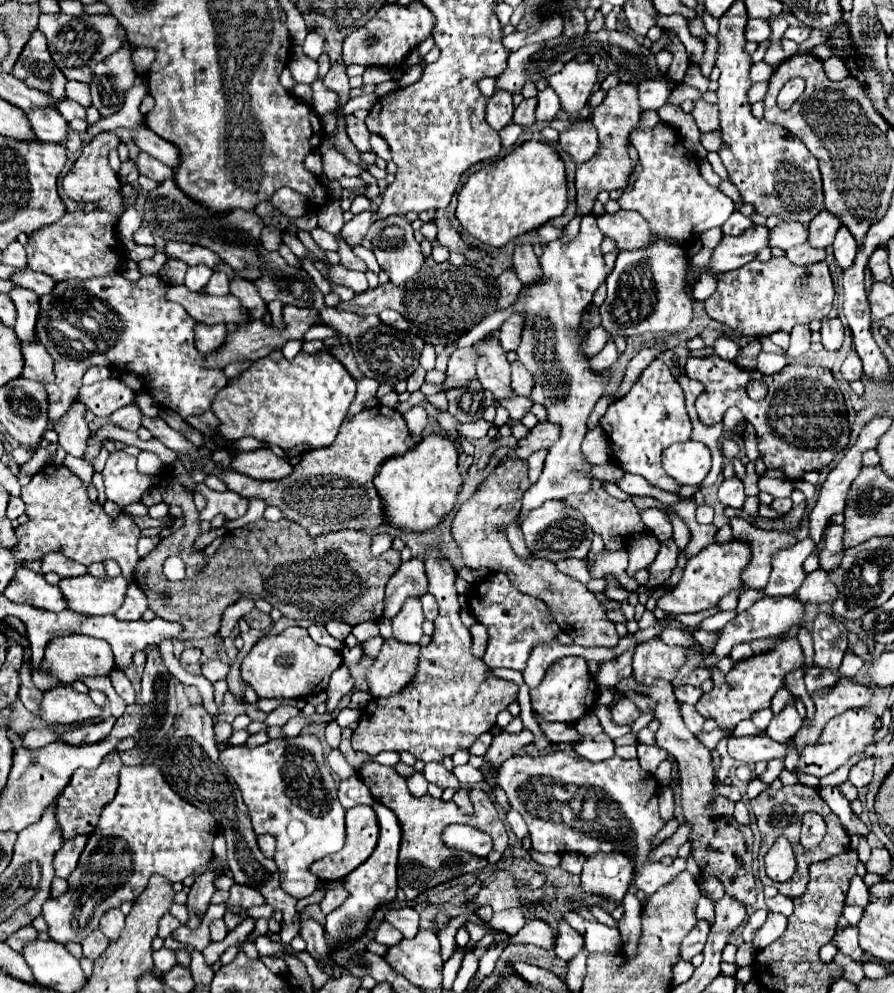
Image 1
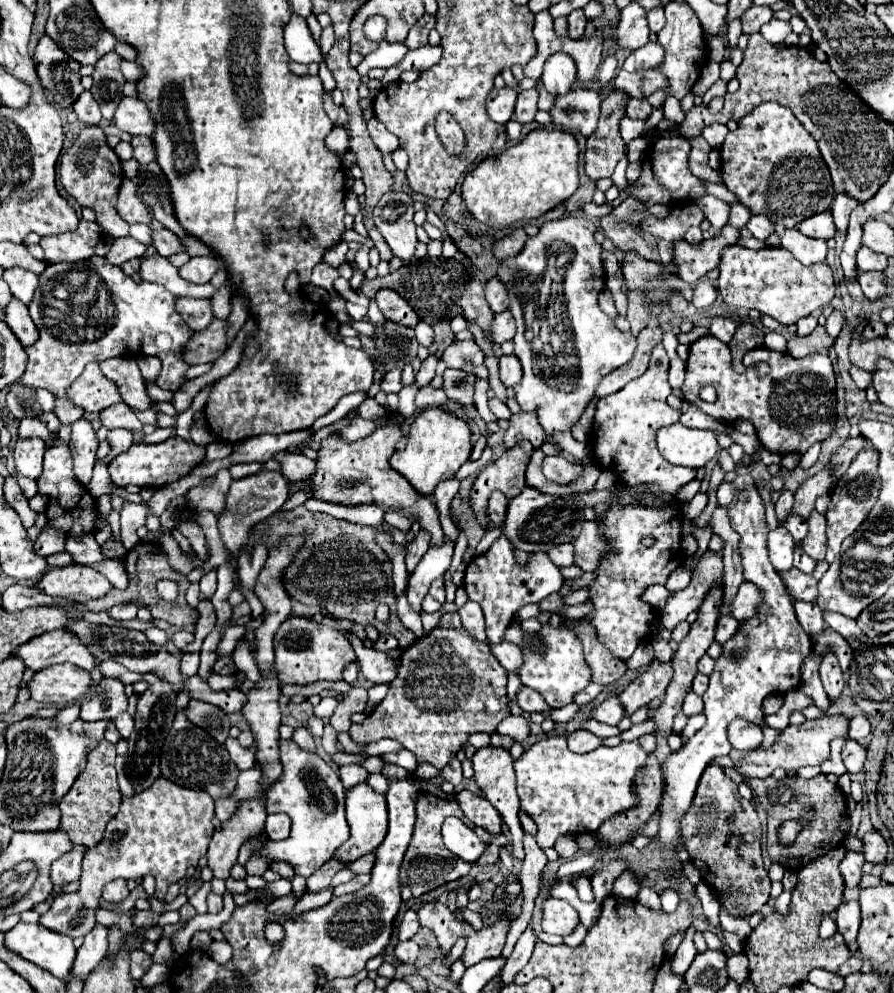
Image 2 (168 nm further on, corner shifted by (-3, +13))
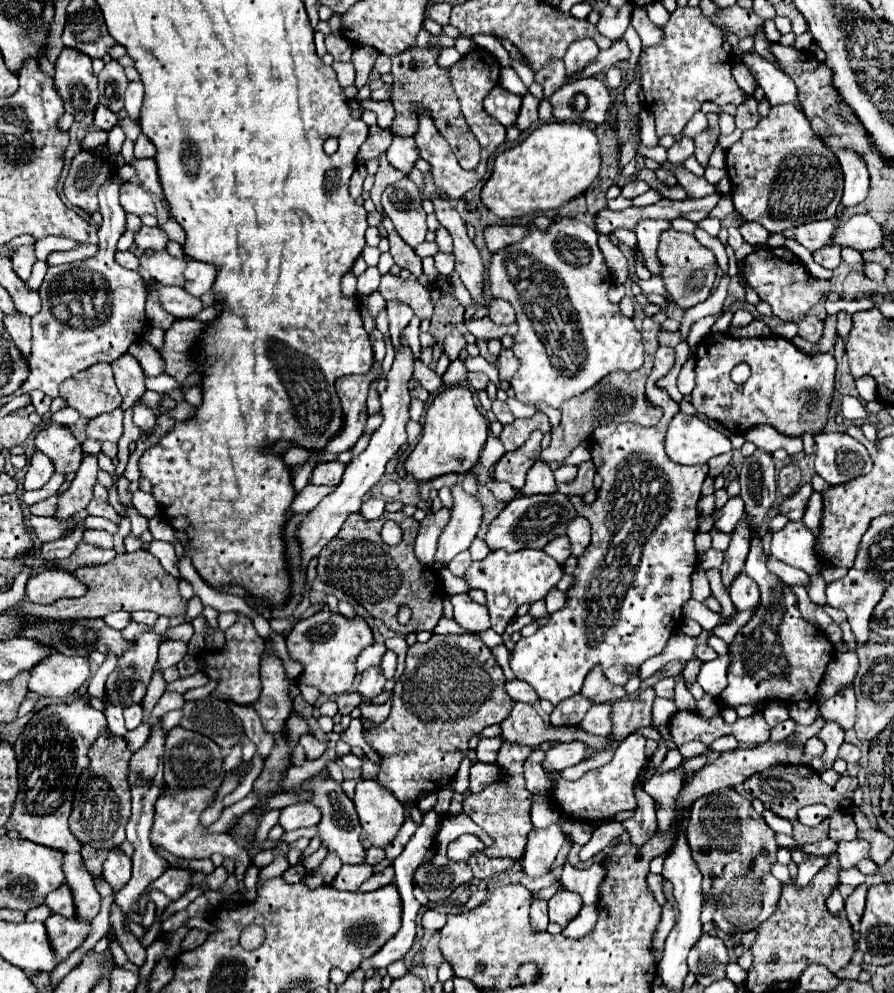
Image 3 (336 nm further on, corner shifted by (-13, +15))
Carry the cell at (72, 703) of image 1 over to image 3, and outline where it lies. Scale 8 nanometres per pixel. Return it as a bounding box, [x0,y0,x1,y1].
[29,652,89,698]

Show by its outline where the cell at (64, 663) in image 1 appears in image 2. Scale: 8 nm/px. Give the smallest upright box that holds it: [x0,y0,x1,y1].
[13,628,97,672]

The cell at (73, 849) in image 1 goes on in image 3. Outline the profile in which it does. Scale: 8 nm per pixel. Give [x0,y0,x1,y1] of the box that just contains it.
[45,884,75,918]

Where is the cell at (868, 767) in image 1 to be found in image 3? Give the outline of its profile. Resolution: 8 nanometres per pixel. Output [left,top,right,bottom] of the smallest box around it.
[837,742,861,764]

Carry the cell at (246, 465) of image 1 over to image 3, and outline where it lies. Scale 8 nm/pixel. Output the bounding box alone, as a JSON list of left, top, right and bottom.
[311,462,345,486]

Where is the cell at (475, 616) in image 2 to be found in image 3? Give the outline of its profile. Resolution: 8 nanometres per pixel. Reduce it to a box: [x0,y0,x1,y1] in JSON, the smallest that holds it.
[449,592,491,632]

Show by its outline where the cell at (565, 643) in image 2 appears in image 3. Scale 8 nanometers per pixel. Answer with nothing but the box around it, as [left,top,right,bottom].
[509,346,709,706]

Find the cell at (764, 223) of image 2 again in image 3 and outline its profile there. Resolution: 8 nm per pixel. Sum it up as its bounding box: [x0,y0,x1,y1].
[739,222,769,246]

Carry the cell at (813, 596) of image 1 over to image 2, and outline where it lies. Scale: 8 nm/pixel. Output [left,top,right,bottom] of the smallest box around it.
[781,568,817,602]

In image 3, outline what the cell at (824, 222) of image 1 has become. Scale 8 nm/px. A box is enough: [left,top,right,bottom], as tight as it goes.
[793,220,835,252]

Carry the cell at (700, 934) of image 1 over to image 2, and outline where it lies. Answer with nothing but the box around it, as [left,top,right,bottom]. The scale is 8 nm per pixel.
[673,926,697,974]

